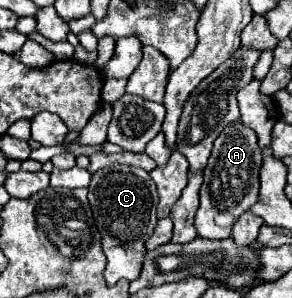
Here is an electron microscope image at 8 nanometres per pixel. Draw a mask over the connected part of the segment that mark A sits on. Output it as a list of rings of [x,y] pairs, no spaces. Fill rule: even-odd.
[[[236,120],[228,124],[214,140],[212,154],[204,168],[204,182],[200,188],[200,208],[196,212],[196,232],[202,238],[228,238],[236,220],[258,202],[258,176],[262,168],[262,152],[258,148],[256,132]]]

